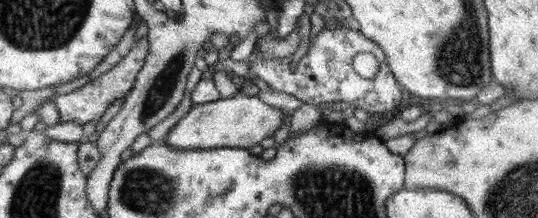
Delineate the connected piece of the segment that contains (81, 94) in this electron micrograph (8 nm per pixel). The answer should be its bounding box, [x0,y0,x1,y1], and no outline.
[50,38,149,124]

